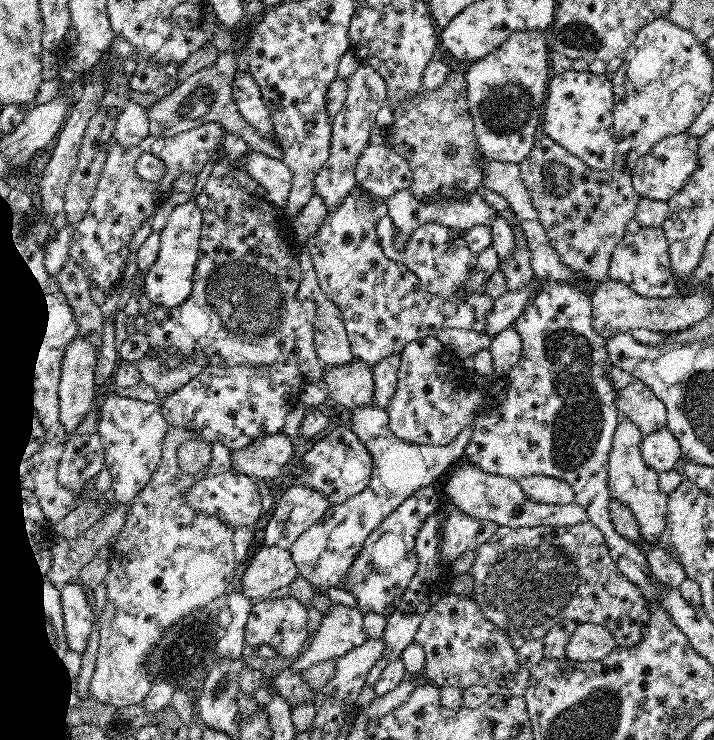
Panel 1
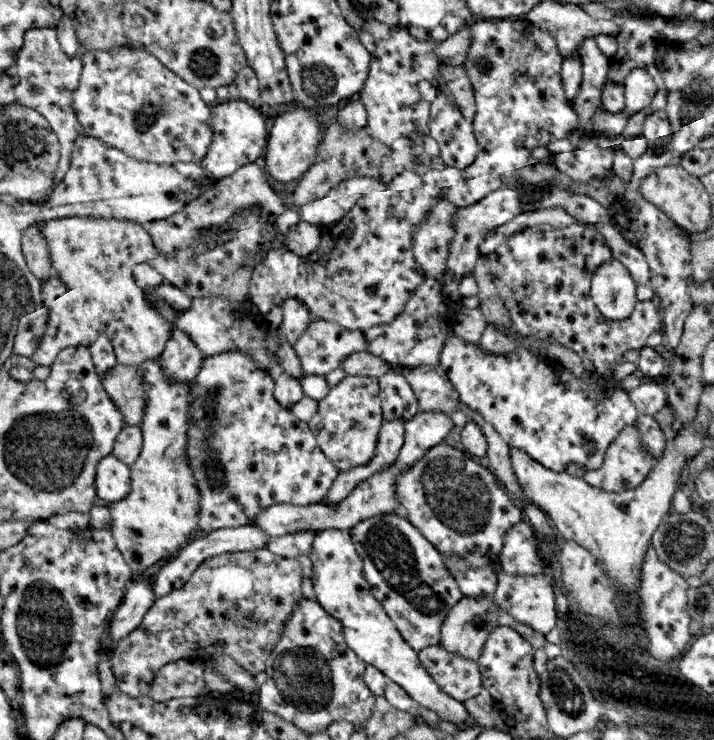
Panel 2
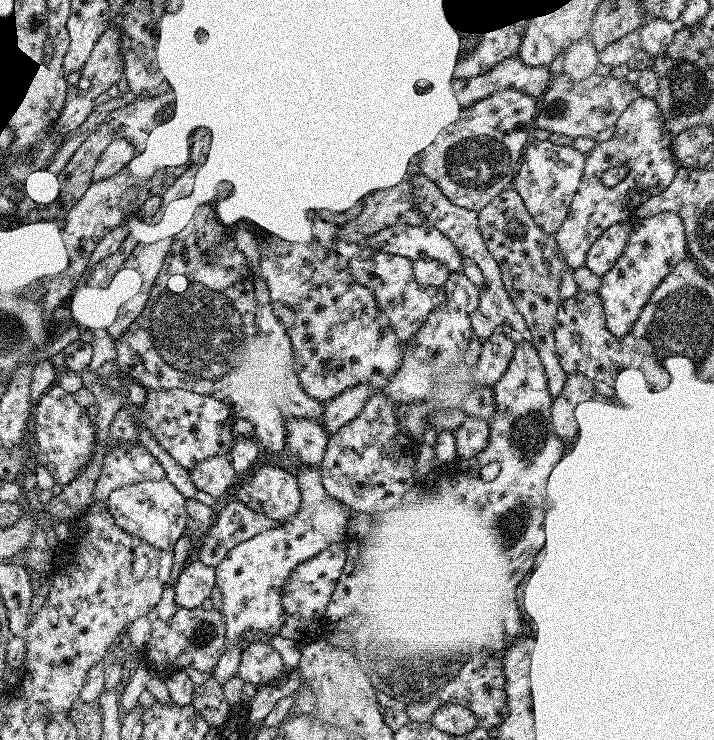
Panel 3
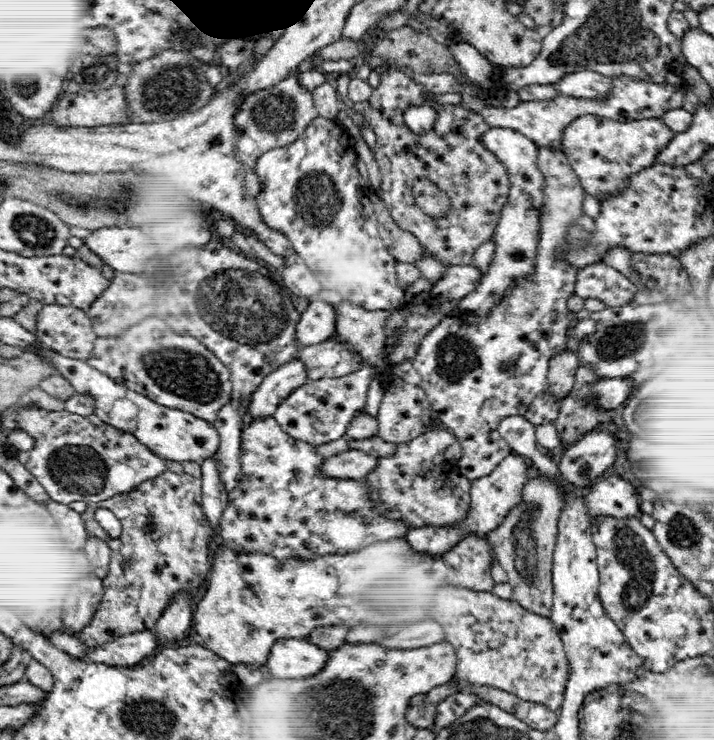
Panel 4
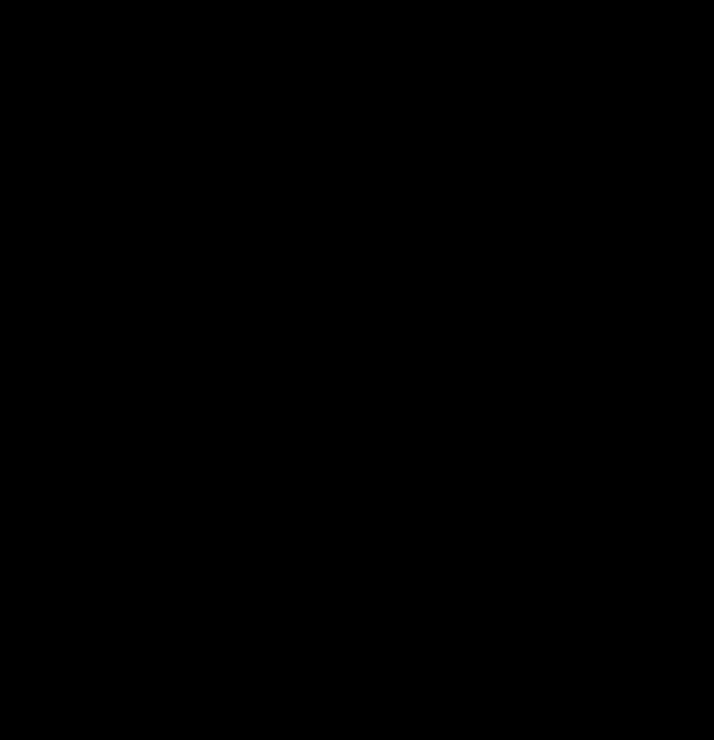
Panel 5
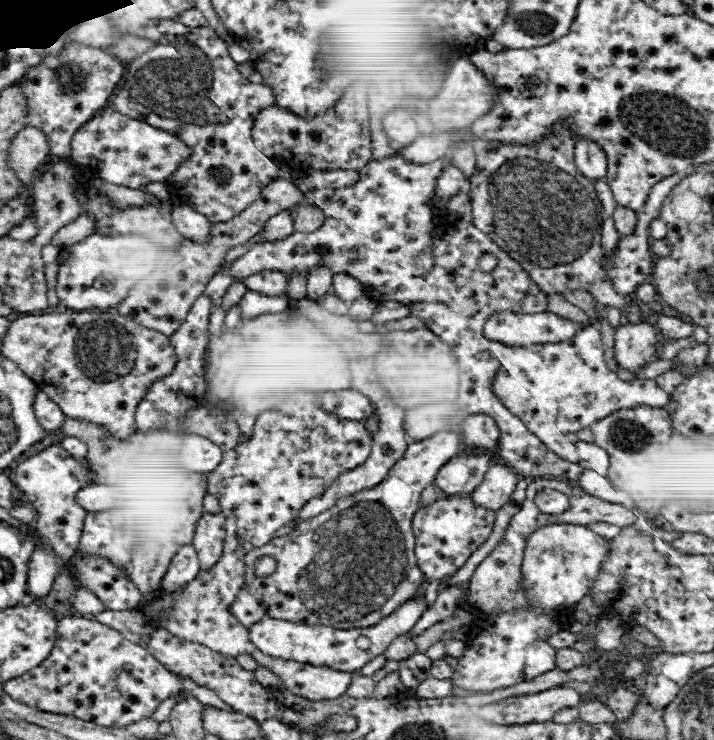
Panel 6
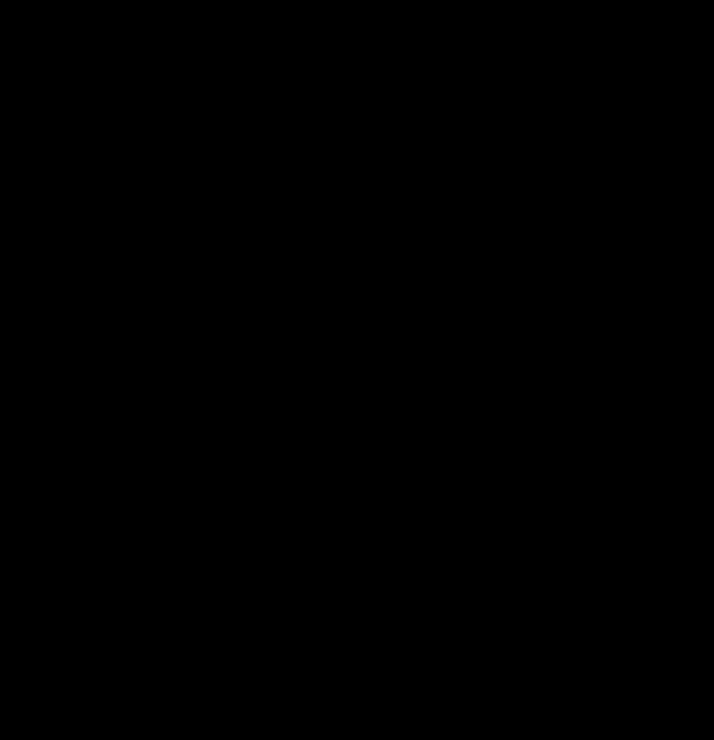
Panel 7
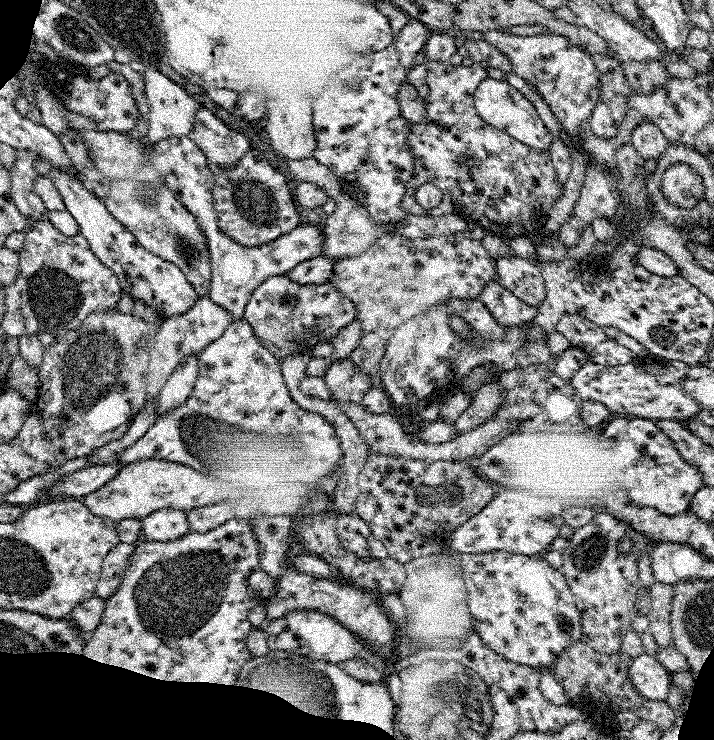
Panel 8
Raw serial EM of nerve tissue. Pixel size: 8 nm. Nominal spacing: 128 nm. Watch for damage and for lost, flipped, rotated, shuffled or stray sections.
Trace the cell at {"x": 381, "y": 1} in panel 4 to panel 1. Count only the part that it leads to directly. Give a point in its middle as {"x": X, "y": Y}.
{"x": 75, "y": 391}

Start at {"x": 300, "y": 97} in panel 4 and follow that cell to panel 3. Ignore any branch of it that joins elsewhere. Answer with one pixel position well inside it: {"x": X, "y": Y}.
{"x": 128, "y": 463}

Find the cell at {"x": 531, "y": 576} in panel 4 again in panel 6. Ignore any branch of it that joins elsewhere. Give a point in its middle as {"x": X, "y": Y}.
{"x": 162, "y": 300}

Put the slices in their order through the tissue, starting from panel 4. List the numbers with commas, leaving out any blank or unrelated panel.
4, 2, 8, 1, 3, 6

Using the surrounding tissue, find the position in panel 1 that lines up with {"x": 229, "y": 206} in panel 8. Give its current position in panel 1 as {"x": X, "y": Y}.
{"x": 345, "y": 492}

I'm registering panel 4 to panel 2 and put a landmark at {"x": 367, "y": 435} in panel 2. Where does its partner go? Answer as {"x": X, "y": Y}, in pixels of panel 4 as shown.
{"x": 306, "y": 387}

